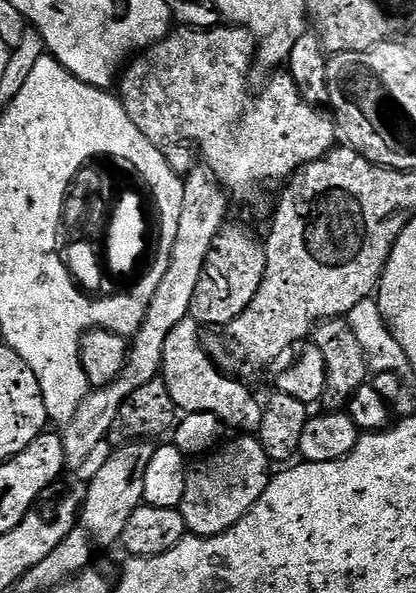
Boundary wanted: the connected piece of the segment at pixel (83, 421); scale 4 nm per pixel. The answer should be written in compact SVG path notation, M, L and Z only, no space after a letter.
M198 168L185 178L184 208L180 214L180 228L176 231L176 243L172 243L168 271L164 271L160 279L160 287L156 287L156 295L152 295L146 307L144 323L129 342L130 356L126 359L124 371L108 387L91 391L80 403L76 415L72 415L72 419L61 430L64 455L67 466L71 470L80 468L97 451L98 444L109 438L110 428L116 419L116 411L120 411L124 399L128 399L128 395L132 395L136 387L144 387L144 383L155 380L161 374L164 341L176 323L190 316L192 295L195 294L196 283L199 282L201 272L204 271L209 247L212 246L216 233L228 221L226 190L205 168Z

